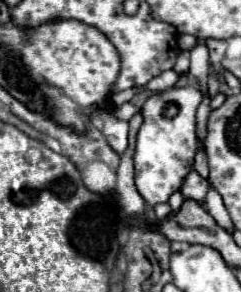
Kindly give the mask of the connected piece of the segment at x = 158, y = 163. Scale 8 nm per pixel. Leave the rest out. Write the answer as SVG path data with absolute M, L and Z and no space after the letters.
M190 83L186 87L172 87L168 91L150 95L140 109L144 121L138 131L134 153L136 189L150 207L156 203L166 203L192 171L196 157L196 109L202 99L204 95L200 87Z

